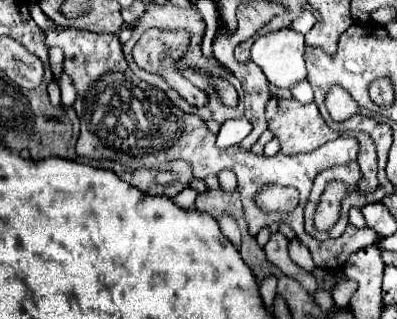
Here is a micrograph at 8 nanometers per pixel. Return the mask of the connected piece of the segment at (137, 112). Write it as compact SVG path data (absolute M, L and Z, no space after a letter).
M43 29L41 33L49 49L51 47L63 49L65 73L71 77L73 87L77 89L77 99L73 103L73 109L81 121L81 135L77 141L79 155L117 161L133 169L157 167L159 163L165 161L183 159L191 165L195 179L205 179L207 175L217 175L217 171L229 169L237 175L245 219L249 223L249 233L255 235L263 225L273 223L273 221L265 221L265 211L255 203L255 195L261 191L261 187L263 185L295 187L299 191L299 205L291 213L281 213L281 219L297 233L297 239L311 251L315 265L325 271L341 269L351 253L377 243L377 233L369 227L357 229L353 225L347 225L341 237L327 241L317 241L311 235L307 235L307 231L303 229L303 209L307 205L315 177L325 169L347 165L357 159L359 145L353 137L337 137L311 153L299 153L299 155L277 153L275 157L267 157L267 155L259 157L255 153L243 153L239 145L233 145L229 149L219 149L215 145L215 135L205 127L201 117L183 113L167 99L167 95L161 89L155 89L143 79L133 75L133 71L129 69L123 57L121 43L115 35L99 35L77 29L59 29L59 31Z

